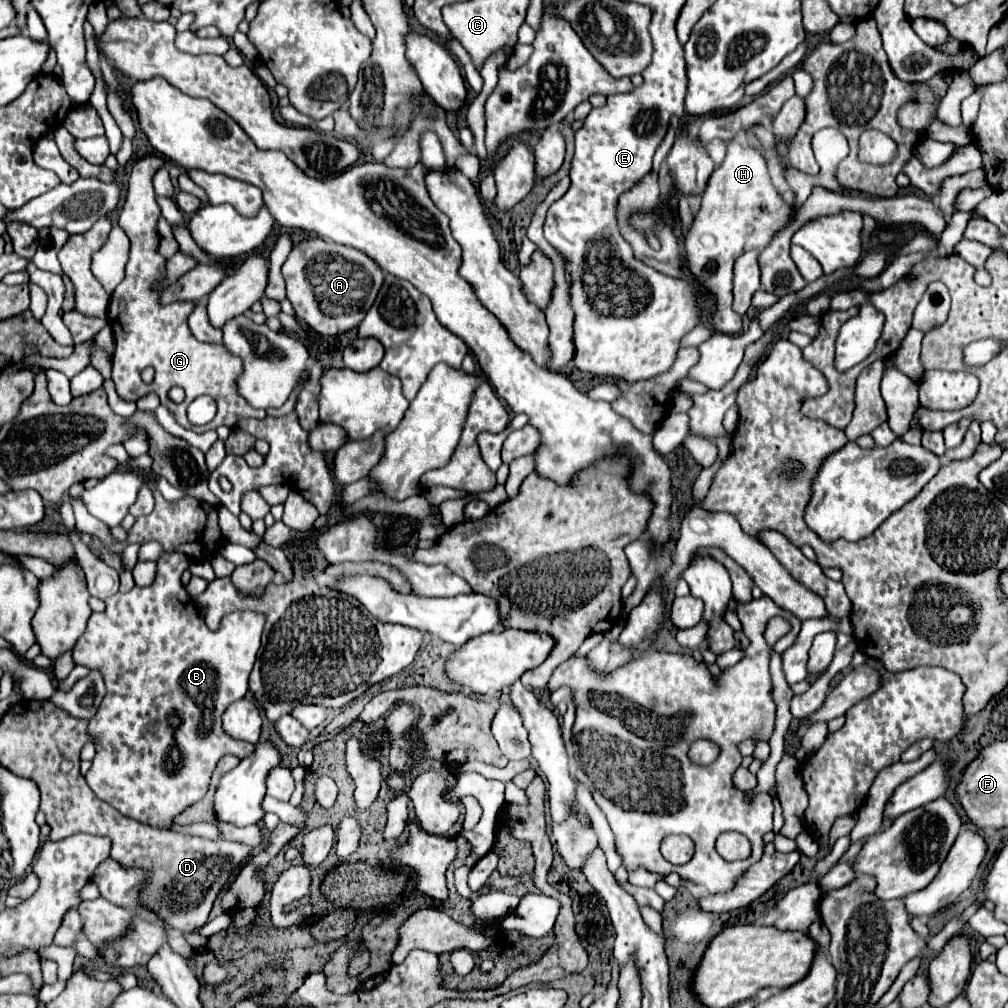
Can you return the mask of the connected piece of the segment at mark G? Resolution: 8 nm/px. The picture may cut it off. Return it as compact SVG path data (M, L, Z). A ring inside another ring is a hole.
M148 155L132 167L128 197L118 219L118 225L124 229L124 233L130 239L132 251L130 251L130 261L126 265L126 277L112 293L110 307L108 307L108 323L114 331L114 345L116 345L112 355L112 381L116 385L118 395L126 401L136 401L138 397L154 391L160 397L160 403L166 405L176 415L178 423L196 433L216 429L218 425L234 427L238 417L262 419L266 411L248 405L248 401L244 401L244 397L238 393L236 379L244 371L240 357L228 353L222 345L204 345L196 341L196 337L192 337L192 331L188 327L188 317L196 307L196 303L194 301L174 301L168 305L160 303L160 295L168 285L164 285L162 289L154 287L156 283L164 283L166 279L166 259L158 253L160 237L156 227L162 213L156 203L152 177L164 165L166 163L162 157ZM144 367L156 369L154 381L150 385L140 379L140 373ZM172 387L182 387L186 391L186 399L182 403L170 401L168 391ZM198 395L210 395L218 405L218 413L214 421L206 425L192 425L186 417L188 405Z

